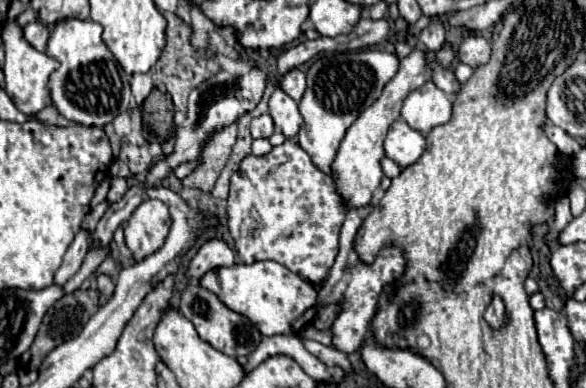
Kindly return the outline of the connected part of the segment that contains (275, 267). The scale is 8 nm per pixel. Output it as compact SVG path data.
M253 262L253 264L233 264L229 268L209 270L199 284L231 308L247 316L263 336L275 334L299 334L307 328L317 314L317 288L303 282L295 272L287 270L279 262Z

